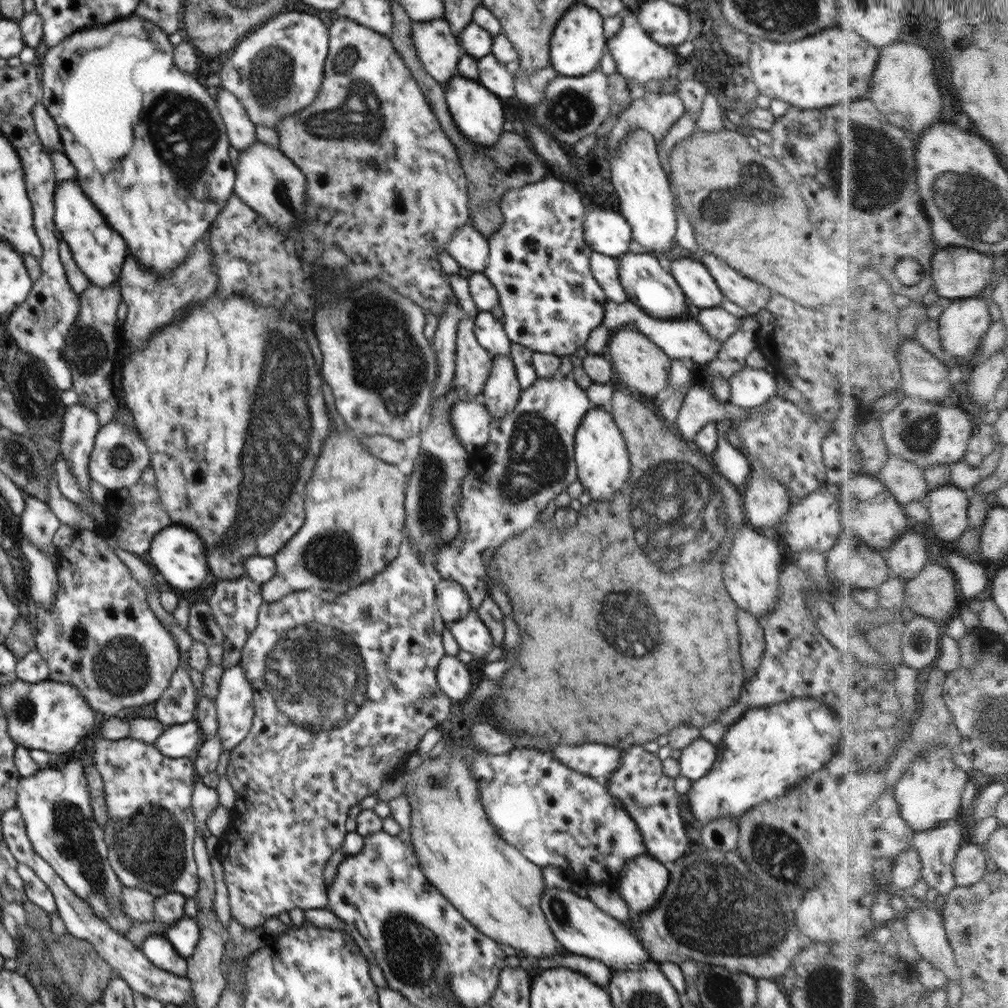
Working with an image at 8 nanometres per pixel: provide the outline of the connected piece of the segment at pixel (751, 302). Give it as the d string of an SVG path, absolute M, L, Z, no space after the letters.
M705 253L702 264L710 272L722 294L740 308L744 308L748 314L754 315L768 304L771 290L753 279L742 276L733 270L733 267L728 266L726 261L712 253Z

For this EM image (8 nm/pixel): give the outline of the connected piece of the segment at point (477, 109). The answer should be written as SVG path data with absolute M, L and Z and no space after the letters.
M460 74L454 75L447 82L445 101L458 130L462 132L462 136L468 138L468 142L472 142L478 150L492 148L494 142L500 140L500 136L504 134L502 125L505 119L504 113L502 113L504 112L502 100L482 86L479 81L467 79Z

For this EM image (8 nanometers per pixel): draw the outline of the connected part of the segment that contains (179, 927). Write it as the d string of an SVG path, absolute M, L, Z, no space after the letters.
M195 917L178 919L164 933L176 952L185 959L190 958L200 938L200 927Z

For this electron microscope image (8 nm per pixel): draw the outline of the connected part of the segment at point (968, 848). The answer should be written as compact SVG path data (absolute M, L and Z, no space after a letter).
M976 842L962 847L955 862L957 884L974 886L978 884L988 872L987 850Z

